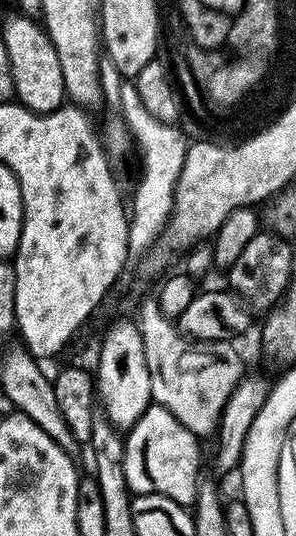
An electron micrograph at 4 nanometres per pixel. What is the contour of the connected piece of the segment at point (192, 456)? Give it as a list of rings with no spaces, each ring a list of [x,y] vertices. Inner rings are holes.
[[[156,405],[149,406],[143,413],[143,417],[135,421],[135,425],[129,428],[124,436],[124,440],[123,469],[130,492],[133,495],[151,495],[156,492],[163,497],[171,497],[171,501],[175,501],[180,507],[192,508],[197,501],[197,489],[203,482],[203,476],[201,476],[202,440],[193,435],[191,429],[187,429],[187,425],[183,425],[183,421],[175,418],[167,408]]]

